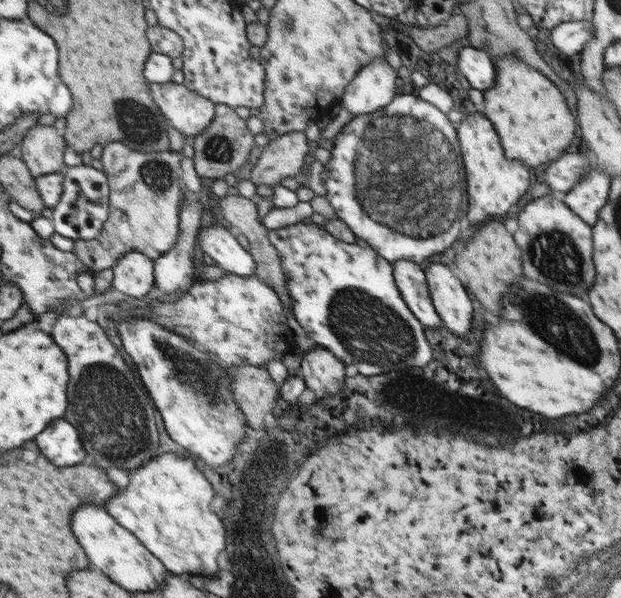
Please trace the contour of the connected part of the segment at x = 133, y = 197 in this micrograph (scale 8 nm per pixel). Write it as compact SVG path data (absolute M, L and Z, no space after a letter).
M121 141L103 148L101 163L111 189L108 221L96 240L75 240L74 251L92 272L110 269L125 253L139 251L156 261L181 236L181 205L185 193L180 152L146 152Z

